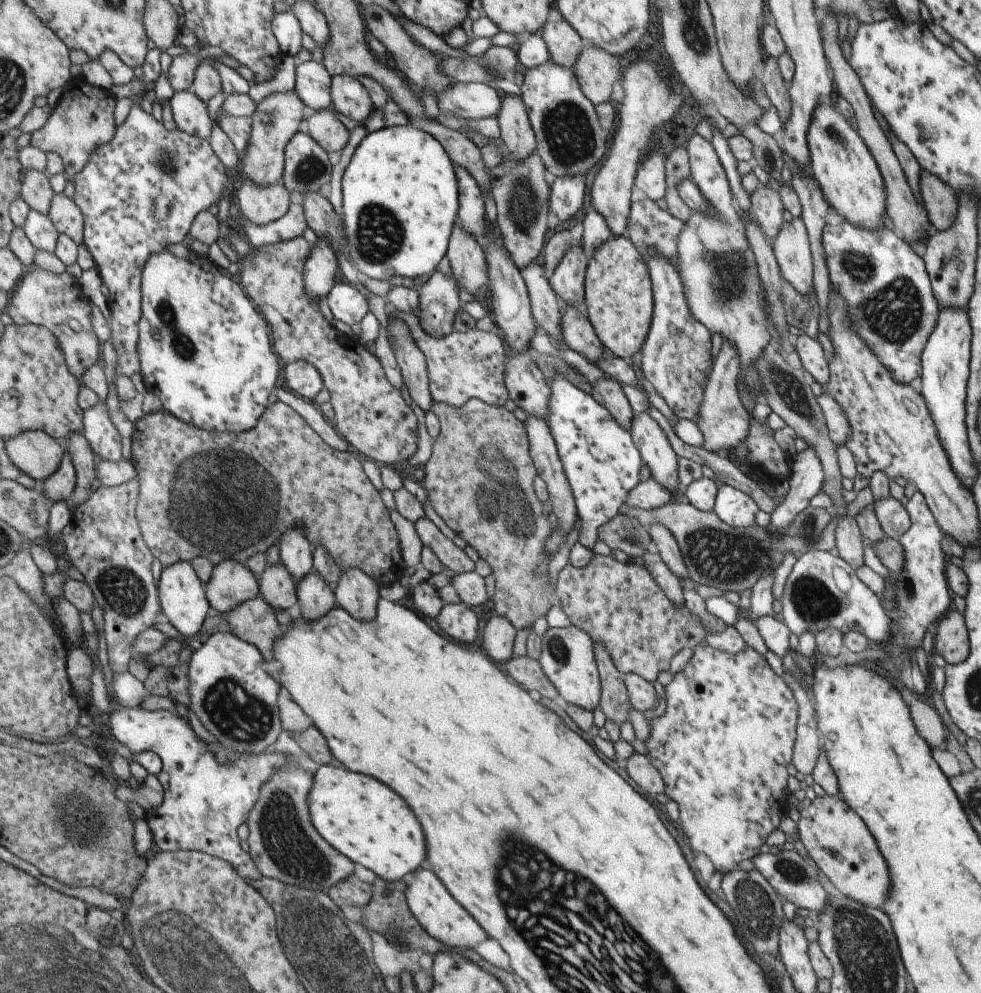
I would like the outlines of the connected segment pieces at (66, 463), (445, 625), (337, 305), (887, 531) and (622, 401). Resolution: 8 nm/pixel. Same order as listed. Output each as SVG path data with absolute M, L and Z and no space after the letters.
M66 452L64 461L61 464L60 470L57 470L51 478L43 481L43 492L47 494L49 500L54 503L61 502L61 500L70 500L76 490L77 474L71 454Z
M463 602L443 604L434 620L449 638L477 646L477 616Z
M337 282L326 295L327 306L333 319L351 327L362 324L363 316L368 312L366 298L363 297L352 285Z
M890 496L873 500L872 512L884 535L895 541L910 526L910 520L904 507Z
M606 375L604 379L599 379L591 384L590 395L599 406L603 406L609 416L623 428L629 431L631 424L632 410L623 394L621 384Z

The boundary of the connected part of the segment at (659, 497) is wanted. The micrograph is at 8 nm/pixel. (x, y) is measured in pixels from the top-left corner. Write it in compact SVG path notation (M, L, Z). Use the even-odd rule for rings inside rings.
M653 478L639 482L637 486L625 496L623 504L632 508L656 509L669 502L674 502L675 494L665 490L661 484L657 484Z

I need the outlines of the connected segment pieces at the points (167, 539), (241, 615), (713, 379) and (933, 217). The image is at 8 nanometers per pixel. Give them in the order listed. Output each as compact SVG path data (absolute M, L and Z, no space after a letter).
M276 401L274 404L265 406L264 415L256 422L256 426L241 433L225 433L217 432L217 430L209 432L203 430L203 428L197 428L193 424L183 422L181 418L165 411L143 416L135 423L135 427L136 434L133 443L129 446L129 456L136 464L136 470L141 479L140 527L143 528L146 543L152 548L153 555L159 559L163 568L169 568L177 562L192 562L193 558L197 556L207 558L214 566L225 560L243 564L250 557L253 557L253 554L269 554L269 550L273 550L273 546L278 545L279 538L281 538L281 534L285 534L286 529L299 526L312 546L321 546L321 548L327 550L327 554L333 558L333 562L337 564L340 571L347 570L347 568L361 570L379 586L391 584L402 576L405 565L402 563L398 537L391 523L391 518L389 518L389 510L381 501L379 491L375 490L363 473L362 458L347 451L333 450L333 448L327 446L299 414L283 402Z
M261 598L245 600L233 610L221 613L223 622L228 624L229 632L253 644L260 651L265 661L273 660L271 646L281 636L280 627L274 616L274 611Z
M725 340L722 342L719 354L715 356L711 371L705 380L703 398L701 398L701 404L697 408L697 422L689 425L701 432L701 436L703 436L701 448L705 448L707 452L727 455L725 450L733 450L737 444L743 444L743 440L749 432L749 412L743 408L736 392L735 378L737 378L737 374L739 374L737 350L731 342Z
M919 172L919 200L933 230L945 230L953 224L957 201L955 192L937 176Z

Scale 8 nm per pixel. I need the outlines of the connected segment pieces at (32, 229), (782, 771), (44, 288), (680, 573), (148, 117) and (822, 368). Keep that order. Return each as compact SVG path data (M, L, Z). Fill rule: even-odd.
M31 208L24 230L37 249L55 253L60 232L49 215L41 214Z
M702 642L696 645L692 651L693 656L685 664L685 668L673 674L671 681L664 687L665 710L661 716L649 720L651 730L649 730L649 738L643 744L647 749L650 764L663 780L664 794L672 799L677 806L681 828L689 840L691 850L705 854L713 862L713 868L719 870L719 873L724 877L727 872L737 870L739 862L753 858L759 852L759 847L764 844L769 833L778 828L781 818L786 816L789 792L786 789L788 774L785 766L791 763L792 749L796 738L797 704L795 704L791 690L785 682L771 671L765 658L761 654L757 654L753 648L745 647L737 654L729 654L714 650Z
M34 267L24 274L19 283L20 285L13 292L11 302L7 304L7 314L17 325L45 326L47 330L51 330L57 336L61 350L65 354L69 372L81 383L78 399L81 408L85 411L97 406L99 396L83 384L82 376L85 374L85 370L101 363L102 343L101 338L93 330L93 320L91 320L93 305L88 298L83 296L78 280L71 274L57 275Z
M651 524L647 530L655 552L663 560L663 564L669 568L671 574L675 574L677 579L685 580L689 576L687 568L685 568L677 544L673 536L667 532L667 528L661 524Z
M157 46L155 48L149 49L147 52L147 56L145 56L145 64L142 66L142 82L143 82L143 93L138 96L137 102L131 106L131 113L129 114L129 118L125 120L125 124L119 126L117 128L117 133L114 134L114 138L112 142L104 146L99 146L95 152L93 152L93 157L89 162L87 162L87 166L85 166L84 170L81 170L81 173L78 173L74 177L74 188L76 193L74 194L74 202L81 208L81 211L84 212L84 244L89 250L92 258L94 259L95 267L99 270L100 276L104 281L104 284L108 287L109 294L108 299L111 306L111 314L113 314L113 318L111 318L111 330L112 330L112 345L114 350L116 351L117 365L116 365L116 376L133 376L133 374L141 373L141 364L139 358L139 352L137 352L137 344L139 344L139 334L140 334L140 323L143 314L143 295L142 295L142 282L144 276L144 268L149 261L149 258L155 256L155 254L161 254L161 252L165 252L167 250L167 245L169 244L181 244L185 238L187 238L187 234L190 234L190 231L193 227L193 222L196 222L196 219L200 217L202 213L208 211L213 204L217 204L221 198L221 193L225 193L228 198L229 193L233 194L233 190L231 189L232 185L229 185L229 168L225 168L223 164L217 158L217 154L213 151L212 143L209 142L209 138L205 140L205 138L198 138L195 134L185 133L183 130L177 128L177 130L169 130L169 128L165 128L162 122L157 122L155 118L151 114L147 114L143 108L141 108L141 98L144 93L146 93L146 86L149 83L155 83L159 79L160 73L160 64L159 57L162 53L162 50Z
M802 333L793 338L793 344L802 369L810 374L813 382L817 382L821 387L827 384L829 380L828 355L823 352L820 344Z

